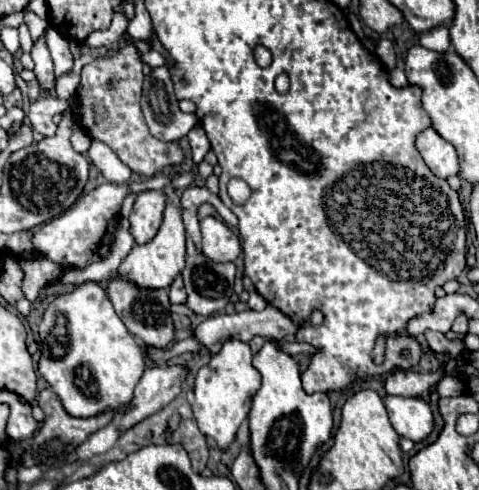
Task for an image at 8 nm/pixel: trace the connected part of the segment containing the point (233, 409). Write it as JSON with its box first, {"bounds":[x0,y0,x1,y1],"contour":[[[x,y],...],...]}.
{"bounds":[193,338,261,450],"contour":[[[229,338],[223,342],[223,348],[209,360],[209,364],[205,364],[195,376],[193,414],[197,418],[201,432],[207,438],[213,438],[217,446],[223,450],[233,442],[235,432],[239,430],[241,422],[247,418],[253,394],[261,386],[261,374],[251,364],[251,358],[253,354],[247,342]]]}

